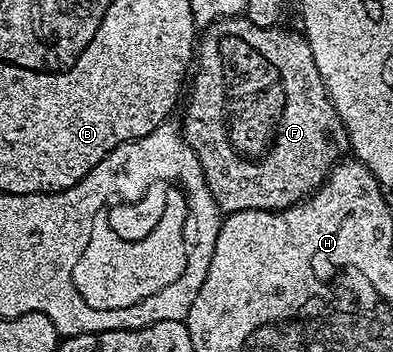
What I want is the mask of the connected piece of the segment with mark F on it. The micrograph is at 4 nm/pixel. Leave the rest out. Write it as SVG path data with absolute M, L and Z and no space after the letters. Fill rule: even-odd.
M246 16L218 18L209 21L203 27L198 38L198 45L194 50L194 62L197 67L200 65L200 71L197 74L195 71L190 78L190 89L186 94L188 107L184 110L184 118L182 117L182 133L184 139L190 144L194 156L198 156L198 164L204 169L210 198L213 198L224 209L225 215L243 210L285 210L304 201L308 195L314 194L316 189L328 179L328 173L350 150L348 129L342 124L342 120L332 103L332 98L328 95L322 72L318 72L318 68L314 64L314 52L310 52L308 39L304 37L303 33L296 31L295 34L292 30L284 29L280 26L258 28L258 24L250 24L250 20Z

